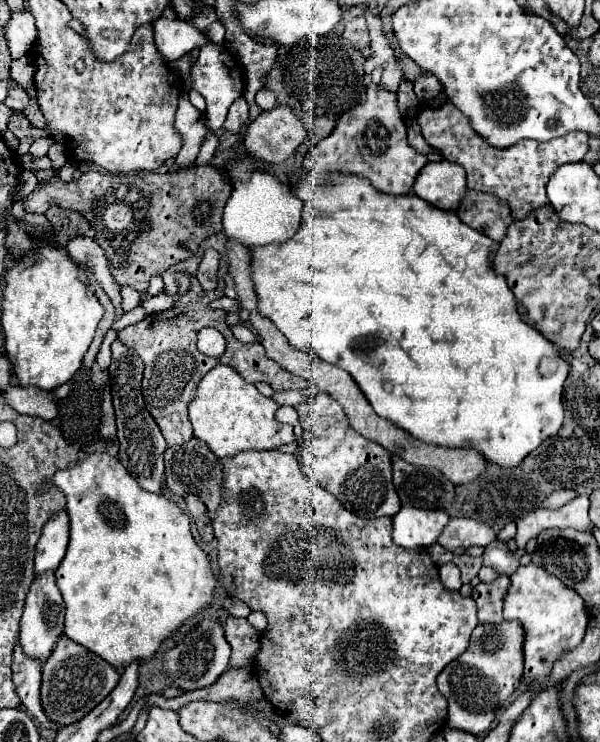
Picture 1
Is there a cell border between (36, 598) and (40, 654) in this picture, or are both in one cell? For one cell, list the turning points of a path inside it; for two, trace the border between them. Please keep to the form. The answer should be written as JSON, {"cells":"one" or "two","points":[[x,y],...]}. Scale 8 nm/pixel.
{"cells":"one","points":[[39,626]]}

